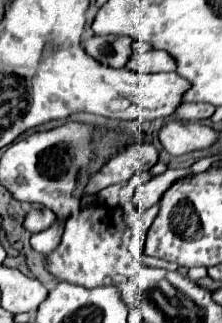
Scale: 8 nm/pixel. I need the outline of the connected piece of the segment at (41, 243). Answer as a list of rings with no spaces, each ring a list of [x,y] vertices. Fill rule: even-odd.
[[[57,219],[53,227],[31,235],[31,247],[43,255],[47,251],[53,251],[53,247],[57,247],[57,241],[61,241],[61,227],[63,227],[63,219]]]

